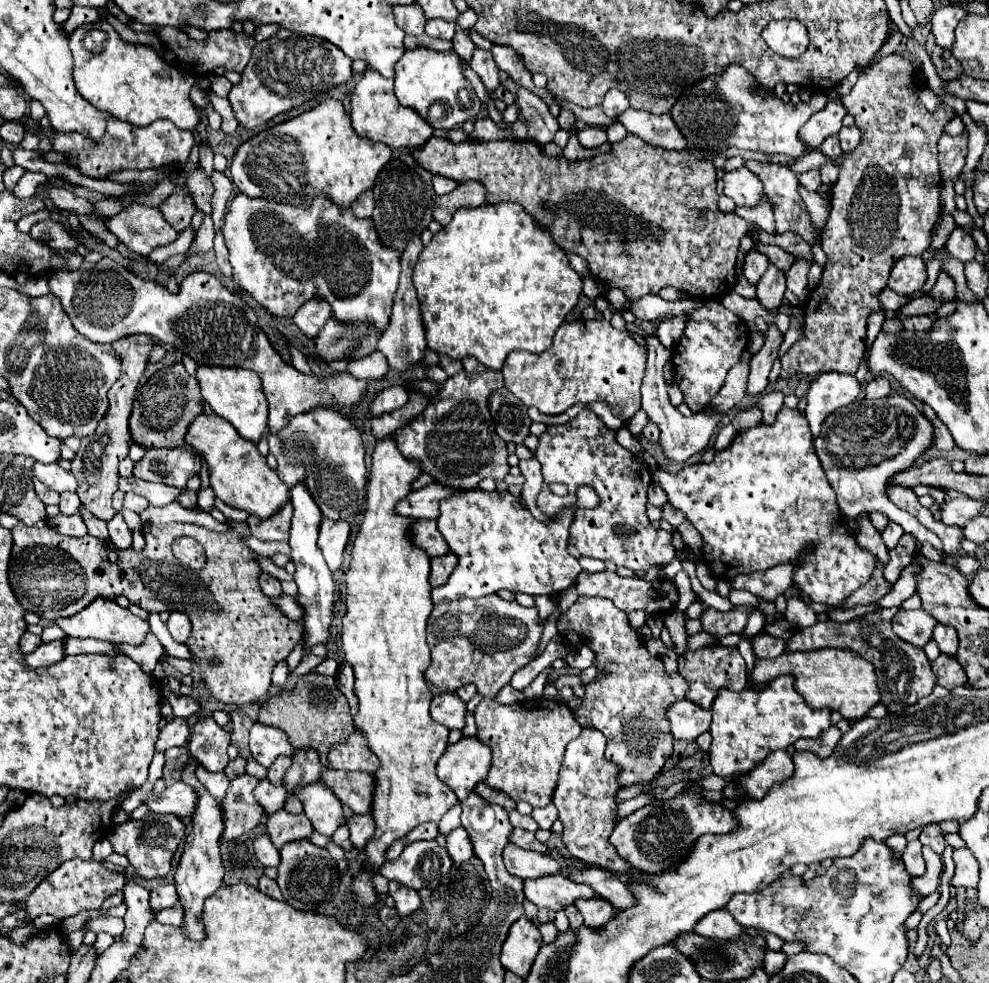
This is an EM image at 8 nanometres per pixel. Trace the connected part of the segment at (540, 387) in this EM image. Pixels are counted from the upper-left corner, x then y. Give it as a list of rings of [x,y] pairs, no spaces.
[[[606,319],[562,323],[554,343],[544,355],[512,351],[502,367],[506,389],[526,407],[536,407],[544,415],[560,415],[576,403],[604,401],[610,411],[628,421],[640,409],[640,385],[646,369],[646,349],[630,335],[614,329]]]

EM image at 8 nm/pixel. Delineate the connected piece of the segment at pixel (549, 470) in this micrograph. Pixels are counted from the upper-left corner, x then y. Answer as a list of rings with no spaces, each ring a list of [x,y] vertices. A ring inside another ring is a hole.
[[[590,409],[580,411],[564,425],[550,425],[540,435],[536,459],[540,461],[544,475],[538,509],[544,515],[556,515],[560,507],[576,507],[576,519],[570,527],[570,545],[584,557],[610,561],[616,567],[644,573],[654,565],[664,567],[676,557],[670,533],[650,527],[646,517],[646,491],[652,483],[650,471],[640,465],[628,449],[618,445],[614,433]],[[550,483],[566,485],[568,493],[558,497],[550,491]],[[582,485],[590,485],[596,491],[600,497],[598,507],[580,509],[576,505],[576,489]]]

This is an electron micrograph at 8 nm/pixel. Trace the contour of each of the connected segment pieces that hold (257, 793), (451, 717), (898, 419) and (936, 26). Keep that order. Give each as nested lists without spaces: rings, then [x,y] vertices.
[[[260,779],[260,783],[254,789],[254,797],[264,807],[264,811],[270,815],[284,807],[286,791],[284,787],[274,787],[272,783],[268,783],[268,779]]]
[[[440,693],[432,699],[430,715],[436,723],[448,729],[462,729],[466,717],[466,703],[456,693]]]
[[[888,395],[876,401],[860,399],[854,401],[854,411],[838,411],[830,415],[822,427],[818,439],[814,439],[814,451],[824,467],[824,473],[838,495],[838,505],[846,519],[854,519],[858,513],[882,511],[896,521],[904,533],[912,535],[918,543],[930,543],[938,549],[940,539],[912,515],[894,507],[884,499],[884,487],[888,479],[912,467],[912,463],[934,443],[932,423],[912,405],[904,395]]]
[[[946,3],[946,5],[942,5],[940,9],[934,11],[930,23],[932,23],[932,35],[936,39],[936,45],[952,51],[954,29],[956,29],[958,21],[964,19],[964,15],[966,15],[966,11],[960,9],[958,5],[954,5],[954,3]]]

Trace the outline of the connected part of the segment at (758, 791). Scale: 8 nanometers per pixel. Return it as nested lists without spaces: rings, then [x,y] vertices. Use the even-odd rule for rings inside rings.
[[[774,751],[768,759],[742,777],[746,791],[752,791],[754,799],[762,799],[774,783],[784,783],[794,775],[794,761],[788,751]]]

